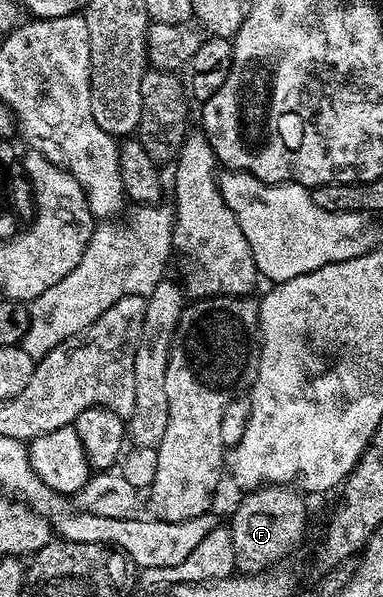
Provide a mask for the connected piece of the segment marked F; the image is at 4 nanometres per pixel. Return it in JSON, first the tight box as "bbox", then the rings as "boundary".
{"bbox":[228,485,307,575],"boundary":[[[263,485],[243,497],[246,498],[235,507],[234,518],[228,522],[236,551],[236,569],[242,575],[264,573],[281,566],[285,562],[282,560],[301,543],[306,531],[307,498],[290,485]]]}

